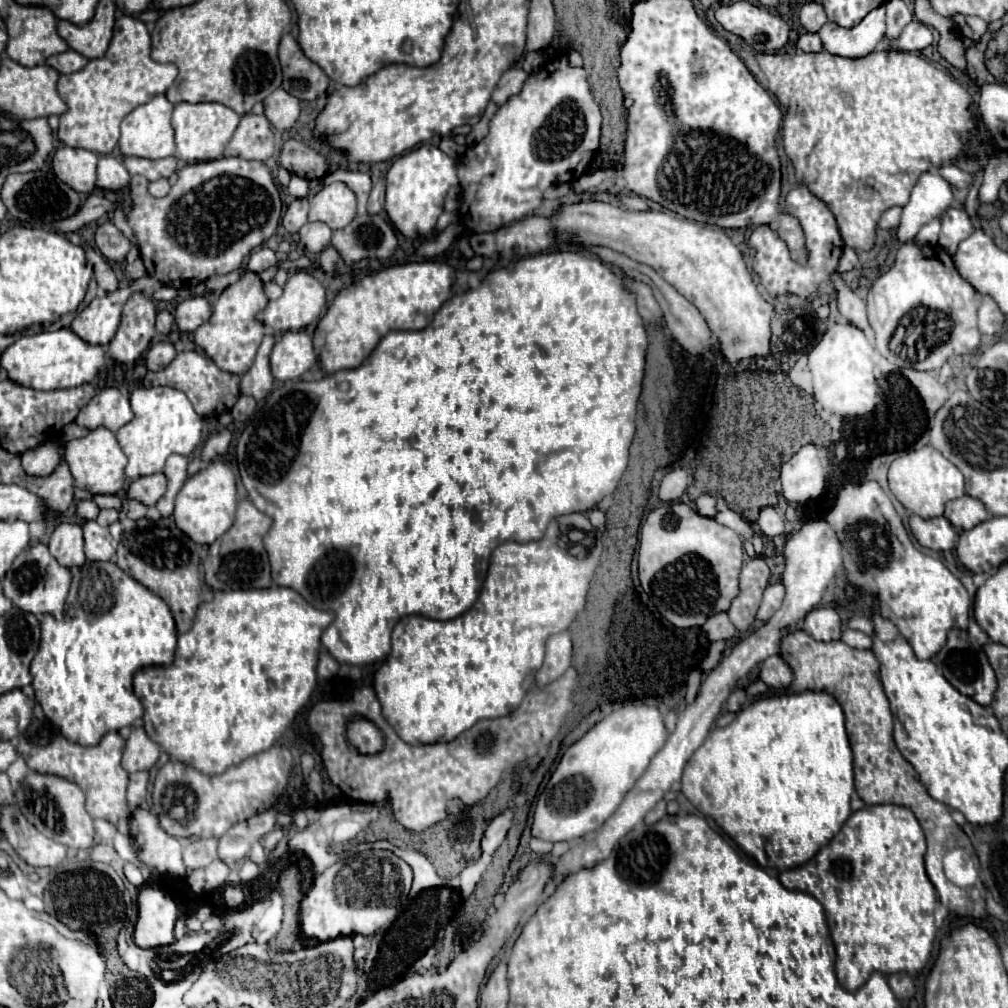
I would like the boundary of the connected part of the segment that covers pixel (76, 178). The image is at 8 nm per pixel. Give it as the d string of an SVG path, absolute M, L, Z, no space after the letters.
M61 146L53 156L53 172L75 192L91 194L97 180L97 154L83 148Z

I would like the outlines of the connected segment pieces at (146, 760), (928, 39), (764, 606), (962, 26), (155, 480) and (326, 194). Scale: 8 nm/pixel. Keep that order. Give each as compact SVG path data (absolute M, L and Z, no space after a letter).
M137 726L131 730L131 736L127 740L127 746L123 752L123 768L127 768L127 772L149 770L155 766L159 752L161 752L161 746L147 736L143 726Z
M913 20L907 24L897 40L891 40L891 48L905 50L905 52L921 52L923 48L933 44L933 34L929 26L925 26L919 20Z
M771 582L767 588L765 588L765 594L763 594L763 602L759 606L759 612L757 612L757 618L767 622L779 608L781 608L781 602L783 602L783 596L785 596L785 588L781 582Z
M956 14L952 17L953 22L957 25L958 30L963 37L969 38L973 41L979 41L985 30L987 30L987 22L977 18L977 16L963 16Z
M157 472L157 474L141 476L133 480L127 496L143 502L145 506L153 506L165 494L165 490L167 490L167 478L161 472Z
M331 182L323 186L311 200L309 220L325 222L331 230L345 228L357 212L357 200L353 190L343 182Z

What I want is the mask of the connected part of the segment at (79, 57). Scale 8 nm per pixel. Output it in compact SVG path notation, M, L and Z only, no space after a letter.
M67 50L67 52L55 54L55 56L51 56L51 58L47 60L47 64L51 64L51 66L53 66L57 72L61 72L61 74L73 74L73 72L81 70L87 62L89 62L89 60L87 60L83 54L75 52L75 50Z

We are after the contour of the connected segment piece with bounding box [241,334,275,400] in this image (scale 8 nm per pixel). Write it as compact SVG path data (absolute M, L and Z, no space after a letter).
M267 334L259 346L257 358L247 374L241 376L241 394L253 396L255 400L263 400L273 388L273 376L269 370L269 354L275 344L275 336Z

